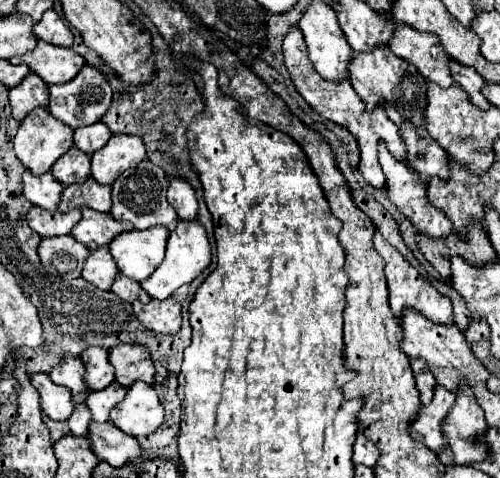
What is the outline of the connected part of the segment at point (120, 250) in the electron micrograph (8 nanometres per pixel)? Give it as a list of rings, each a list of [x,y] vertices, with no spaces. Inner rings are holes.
[[[149,227],[145,231],[129,231],[117,235],[111,243],[111,255],[123,275],[133,281],[145,281],[163,261],[169,229]]]

